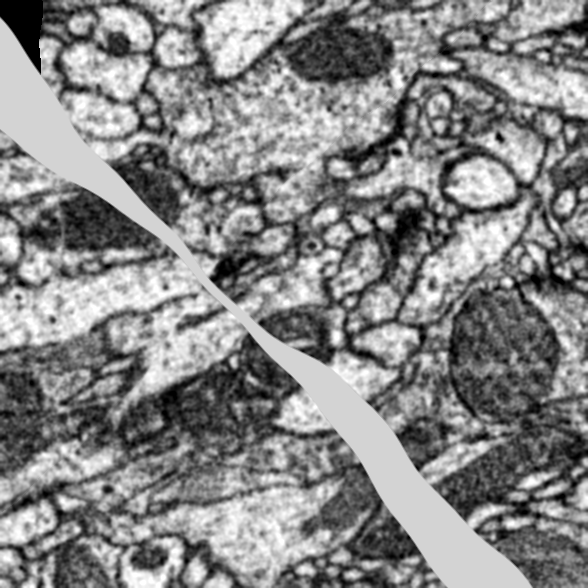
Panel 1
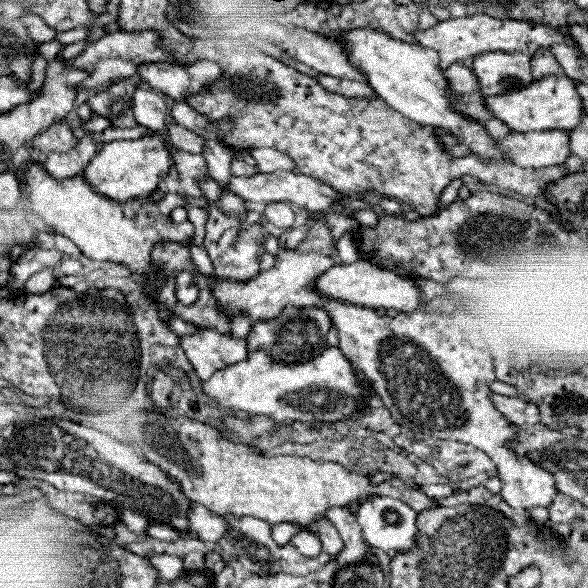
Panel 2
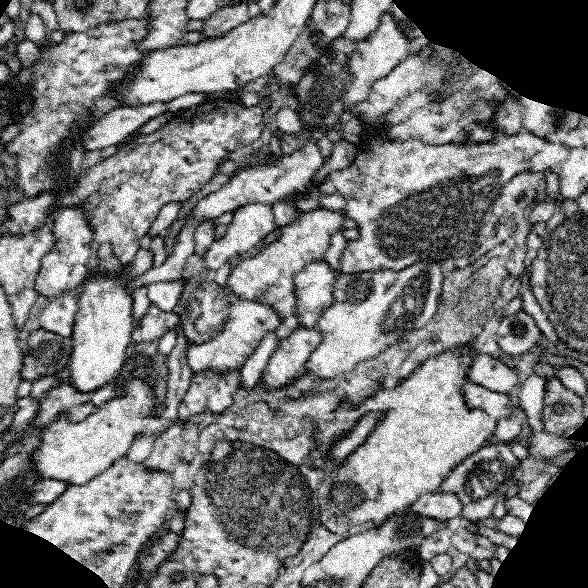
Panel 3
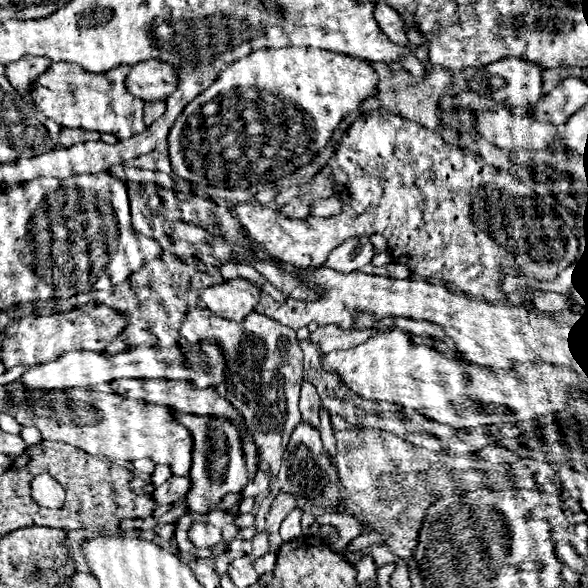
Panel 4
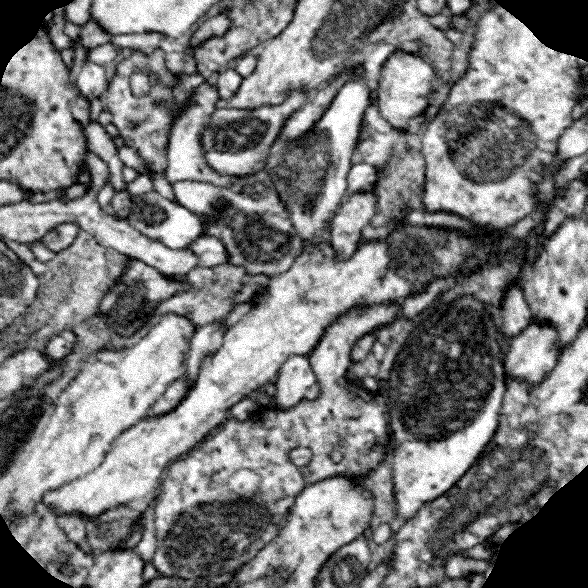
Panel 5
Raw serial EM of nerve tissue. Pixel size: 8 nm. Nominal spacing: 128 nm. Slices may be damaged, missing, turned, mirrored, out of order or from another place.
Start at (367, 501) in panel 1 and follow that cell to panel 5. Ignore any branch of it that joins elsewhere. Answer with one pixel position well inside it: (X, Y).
(320, 33)

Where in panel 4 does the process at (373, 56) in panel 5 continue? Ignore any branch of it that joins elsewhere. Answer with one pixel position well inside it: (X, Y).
(14, 374)

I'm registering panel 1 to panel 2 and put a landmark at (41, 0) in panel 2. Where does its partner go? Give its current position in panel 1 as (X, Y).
(550, 6)

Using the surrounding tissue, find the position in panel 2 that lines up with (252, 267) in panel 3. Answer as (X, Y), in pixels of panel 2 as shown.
(299, 266)

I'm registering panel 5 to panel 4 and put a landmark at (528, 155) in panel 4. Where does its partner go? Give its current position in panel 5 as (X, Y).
(266, 570)

